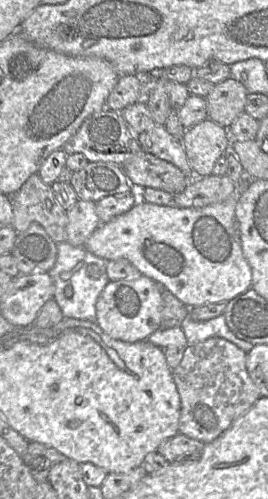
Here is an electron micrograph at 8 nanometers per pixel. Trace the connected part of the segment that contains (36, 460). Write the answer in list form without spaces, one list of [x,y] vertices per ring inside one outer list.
[[[34,441],[28,443],[27,449],[20,456],[37,483],[48,481],[50,468],[67,459],[56,449]]]

